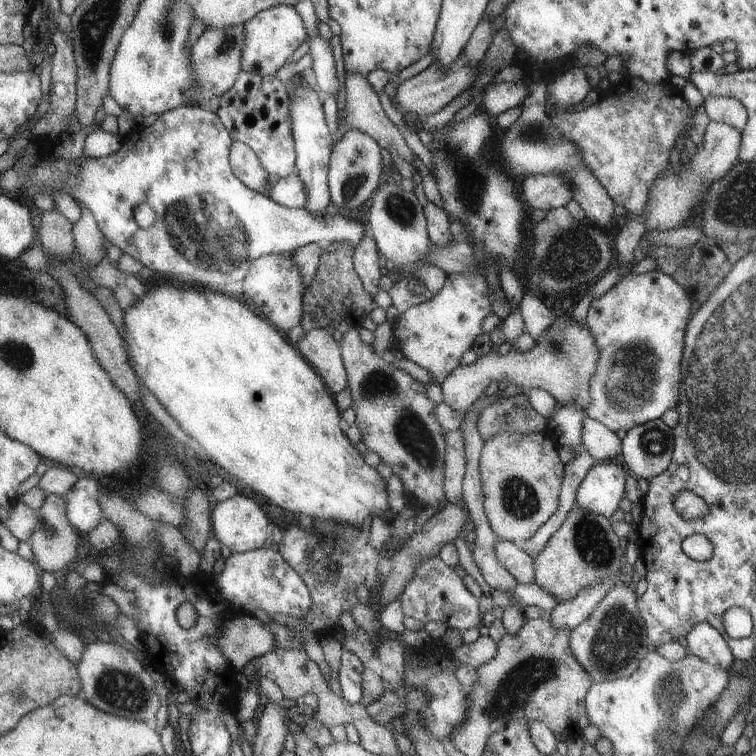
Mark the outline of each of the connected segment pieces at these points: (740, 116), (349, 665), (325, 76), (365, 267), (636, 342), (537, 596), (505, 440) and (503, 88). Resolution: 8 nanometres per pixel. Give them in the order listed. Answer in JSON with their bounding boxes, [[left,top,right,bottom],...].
[[704,97,747,132],[338,651,365,704],[309,32,340,98],[353,229,383,308],[586,271,695,433],[488,583,559,612],[479,432,564,542],[479,81,529,116]]

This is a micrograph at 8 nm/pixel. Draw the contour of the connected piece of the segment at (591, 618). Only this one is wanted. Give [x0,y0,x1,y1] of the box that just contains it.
[570,584,650,683]

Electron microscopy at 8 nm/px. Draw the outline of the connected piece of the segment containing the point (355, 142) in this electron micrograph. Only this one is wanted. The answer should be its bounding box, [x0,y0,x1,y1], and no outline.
[328,129,382,213]

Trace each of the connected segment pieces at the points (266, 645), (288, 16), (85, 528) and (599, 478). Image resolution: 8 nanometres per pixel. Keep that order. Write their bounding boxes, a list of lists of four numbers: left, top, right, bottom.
[[216,614,275,671],[241,5,308,76],[66,476,105,537],[575,462,625,517]]

